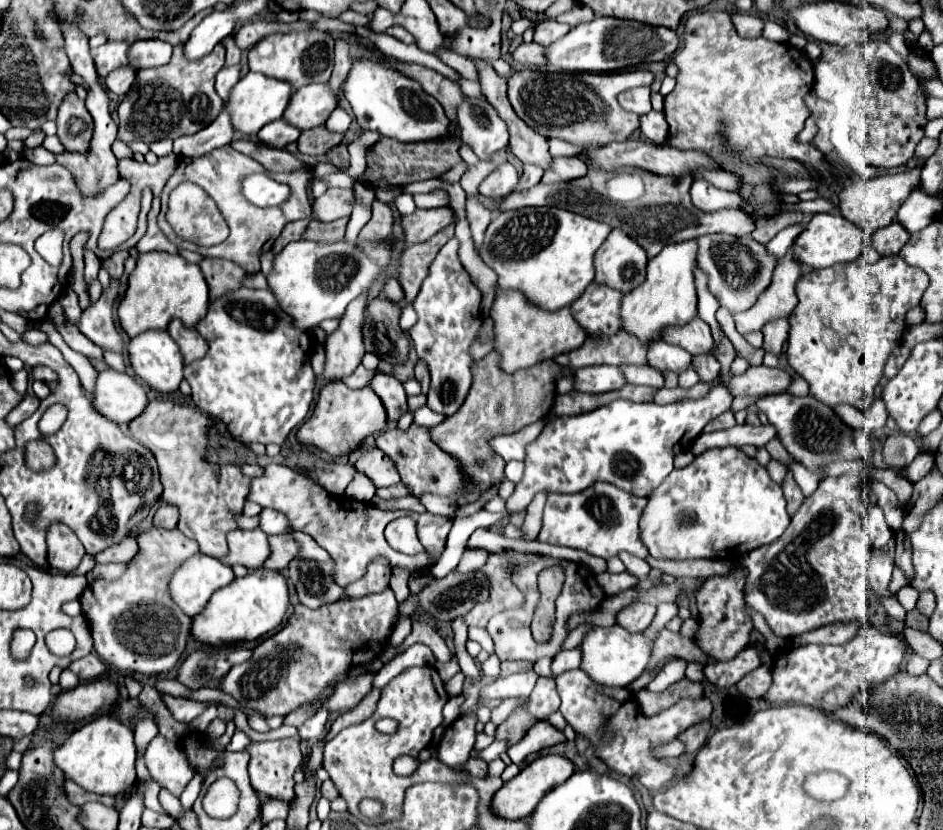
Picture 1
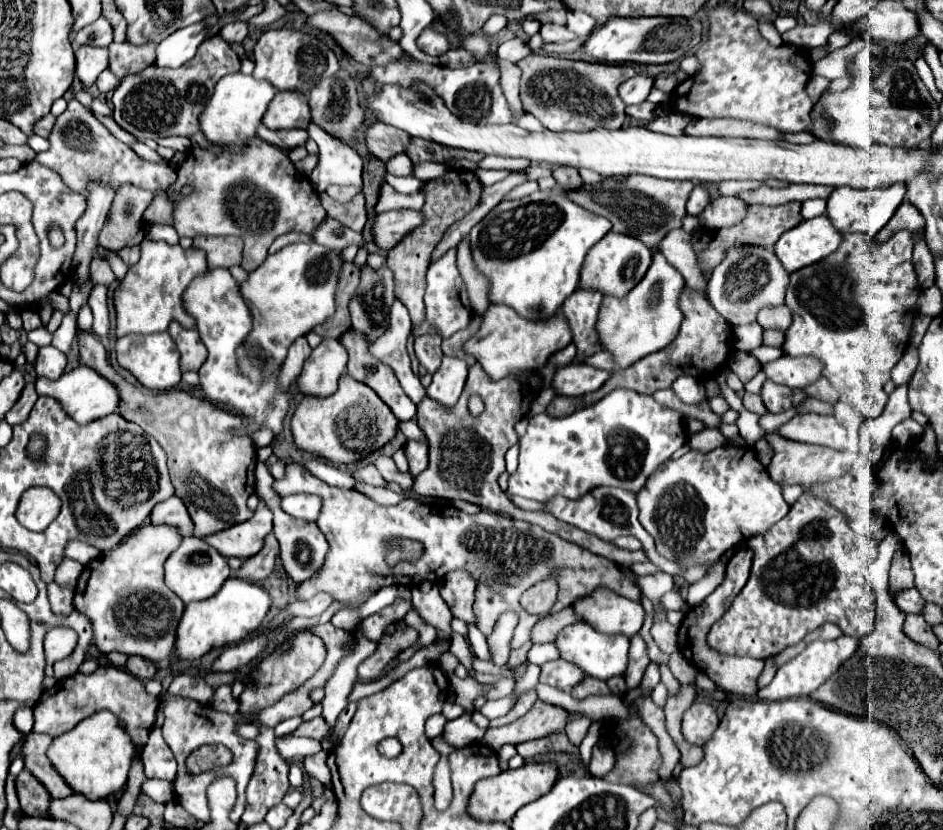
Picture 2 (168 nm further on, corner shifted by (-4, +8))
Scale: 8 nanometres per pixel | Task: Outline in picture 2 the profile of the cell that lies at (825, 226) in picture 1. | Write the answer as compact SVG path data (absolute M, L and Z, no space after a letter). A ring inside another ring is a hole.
M827 215L801 221L791 231L783 233L775 243L775 255L787 273L799 271L833 253L843 235L831 225Z

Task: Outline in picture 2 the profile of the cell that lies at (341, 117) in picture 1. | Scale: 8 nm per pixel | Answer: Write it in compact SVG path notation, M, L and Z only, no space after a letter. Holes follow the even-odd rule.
M315 123L307 129L309 137L319 145L319 163L315 167L315 189L323 193L327 185L355 185L363 187L363 161L353 151L339 143L333 135L325 135Z

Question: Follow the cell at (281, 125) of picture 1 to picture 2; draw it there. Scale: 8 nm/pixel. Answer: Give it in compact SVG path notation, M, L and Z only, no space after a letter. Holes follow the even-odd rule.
M259 127L257 135L261 139L265 139L267 143L279 147L281 151L291 151L295 147L301 147L307 143L309 135L305 129L283 129L283 131L269 131L267 127Z

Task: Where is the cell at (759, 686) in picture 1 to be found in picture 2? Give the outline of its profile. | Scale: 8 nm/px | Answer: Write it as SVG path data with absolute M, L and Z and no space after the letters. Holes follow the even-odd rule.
M741 547L731 557L731 561L727 563L727 573L725 573L723 583L699 607L693 607L683 617L683 623L681 623L679 631L677 631L677 645L679 645L681 655L697 671L703 671L709 679L713 679L717 687L725 689L727 693L735 693L735 695L743 695L743 697L753 697L757 693L757 677L761 675L765 663L763 661L757 661L757 659L749 659L749 657L727 657L727 655L719 655L717 651L711 651L711 647L707 645L705 637L707 637L707 631L711 629L711 625L727 611L727 607L731 607L731 603L733 603L735 595L739 595L743 583L747 583L749 569L751 569L751 551L747 551L747 547Z

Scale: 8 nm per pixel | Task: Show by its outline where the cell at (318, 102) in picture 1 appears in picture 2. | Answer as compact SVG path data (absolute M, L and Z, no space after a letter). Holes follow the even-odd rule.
M279 91L263 115L263 125L269 129L307 129L311 123L307 97L295 91Z

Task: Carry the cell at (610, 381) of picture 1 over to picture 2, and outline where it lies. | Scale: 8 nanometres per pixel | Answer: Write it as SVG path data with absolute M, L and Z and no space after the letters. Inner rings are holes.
M571 363L567 367L557 369L557 373L553 375L553 389L557 395L579 397L597 391L607 379L609 379L607 371L581 363Z

